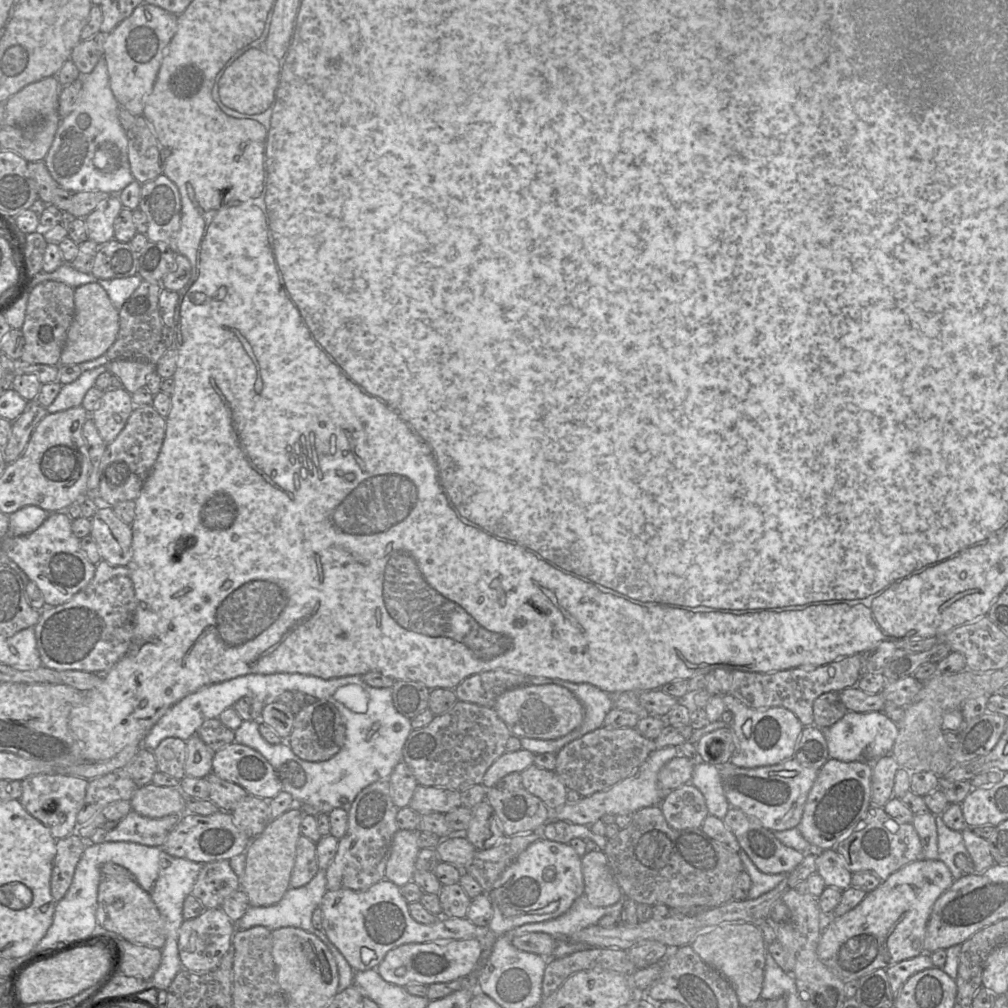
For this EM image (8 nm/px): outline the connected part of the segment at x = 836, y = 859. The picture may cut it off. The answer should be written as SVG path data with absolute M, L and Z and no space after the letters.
M835 849L817 851L816 872L823 878L826 887L844 891L852 886L853 873L847 869L846 861Z

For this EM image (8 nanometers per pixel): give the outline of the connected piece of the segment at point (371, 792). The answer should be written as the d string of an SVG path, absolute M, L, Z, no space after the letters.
M388 778L380 779L360 791L348 811L346 834L339 839L336 854L325 869L327 890L362 891L386 879L385 870L392 840L398 830L398 810L392 800Z

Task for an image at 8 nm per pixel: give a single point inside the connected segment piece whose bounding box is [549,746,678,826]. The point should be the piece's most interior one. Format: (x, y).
(641, 789)

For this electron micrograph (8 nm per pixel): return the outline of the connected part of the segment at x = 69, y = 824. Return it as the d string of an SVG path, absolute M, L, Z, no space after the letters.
M35 774L21 781L22 795L19 800L29 814L50 830L54 839L62 839L76 833L77 815L83 806L88 782L72 776Z

